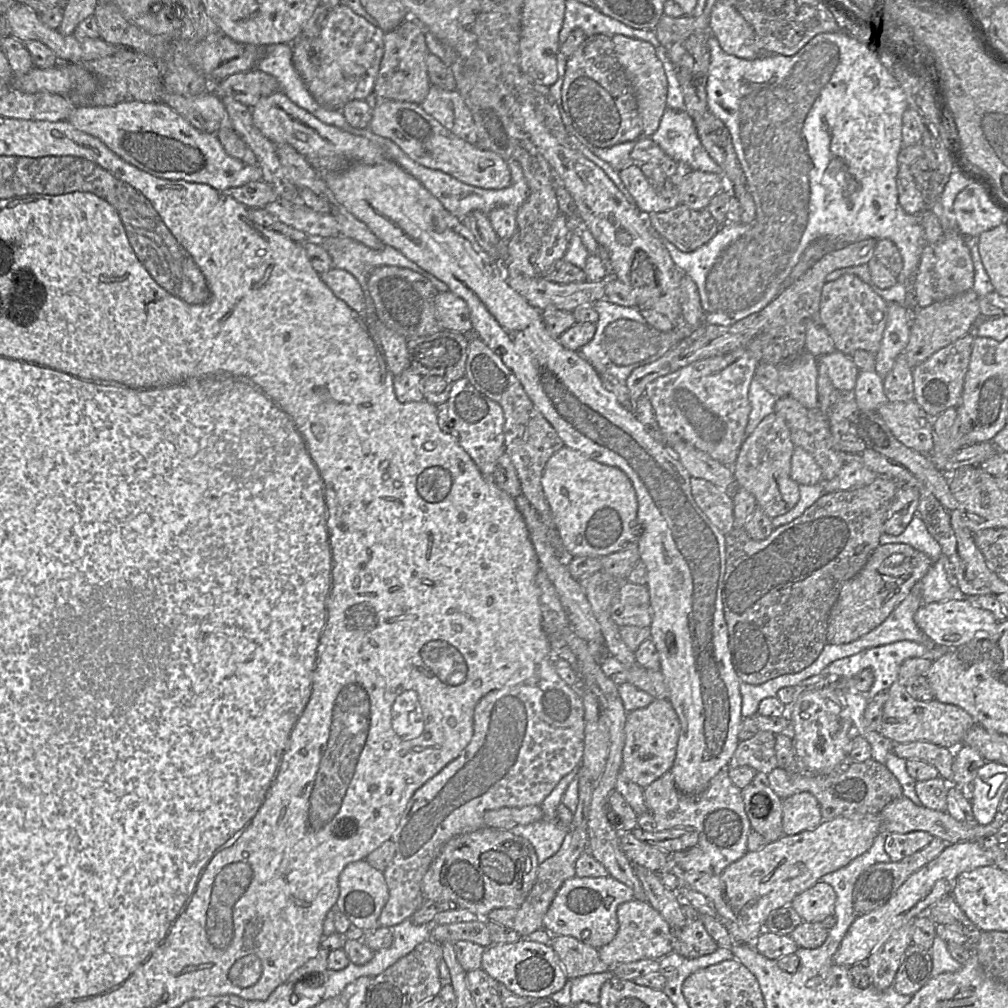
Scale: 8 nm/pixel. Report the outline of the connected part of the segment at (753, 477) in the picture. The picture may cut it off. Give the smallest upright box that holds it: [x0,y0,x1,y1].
[732,413,800,519]

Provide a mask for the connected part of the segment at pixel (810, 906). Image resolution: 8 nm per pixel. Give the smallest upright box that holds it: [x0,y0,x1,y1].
[791,882,836,922]

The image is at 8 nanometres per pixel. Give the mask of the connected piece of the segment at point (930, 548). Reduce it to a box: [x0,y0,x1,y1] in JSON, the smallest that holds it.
[879,515,943,563]

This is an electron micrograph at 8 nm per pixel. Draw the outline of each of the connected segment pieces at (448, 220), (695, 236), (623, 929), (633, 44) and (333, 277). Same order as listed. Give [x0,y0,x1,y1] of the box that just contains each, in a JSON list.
[[320,160,742,794],[646,204,721,252],[598,899,672,967],[611,35,668,137],[320,267,367,314]]

